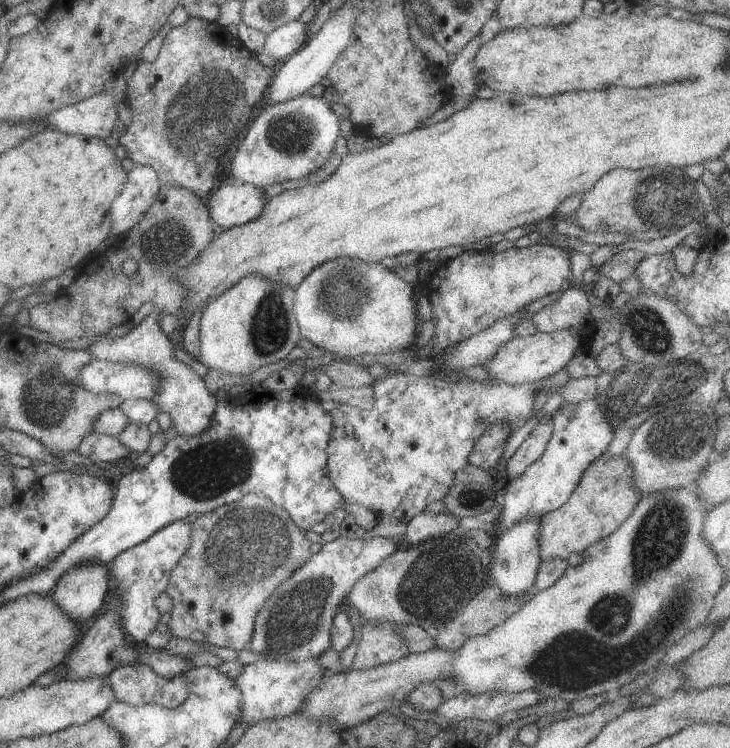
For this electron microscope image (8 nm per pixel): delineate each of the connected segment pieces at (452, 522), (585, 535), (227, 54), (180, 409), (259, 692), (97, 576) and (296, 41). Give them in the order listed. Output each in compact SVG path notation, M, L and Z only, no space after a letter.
M448 510L436 515L417 514L406 526L406 533L402 536L403 544L410 546L432 537L451 535L458 528L460 519Z
M604 453L600 458L590 463L566 504L541 516L539 528L541 560L553 559L554 557L568 559L574 553L584 552L591 544L618 530L618 527L634 512L635 506L640 502L640 499L641 492L633 483L631 462L623 455Z
M189 17L187 22L182 24L182 26L179 25L170 29L170 32L164 38L164 42L162 42L158 58L151 63L148 61L140 62L133 74L133 78L128 82L126 103L133 112L133 118L126 133L119 136L119 144L128 149L129 158L136 165L150 165L157 172L162 185L165 187L182 187L191 190L193 193L196 193L198 198L206 202L211 192L217 188L218 183L224 178L224 176L216 178L218 172L220 172L220 168L216 168L216 166L220 166L220 158L234 146L234 142L236 142L237 147L237 144L242 140L257 110L260 108L262 102L264 102L264 96L267 94L267 88L270 86L275 72L276 69L265 67L238 37L231 35L226 28L220 26L217 22L208 22L207 20L200 20L196 17Z
M158 311L146 316L138 326L133 328L125 337L105 338L92 344L87 351L91 352L94 359L112 361L113 363L132 363L143 367L153 368L163 378L163 387L153 398L159 409L170 414L171 424L182 436L196 436L213 424L213 416L217 405L216 396L206 386L203 378L190 368L178 361L174 355L177 349L168 335L162 330Z
M319 657L303 661L281 661L260 659L252 665L243 666L242 673L235 680L243 696L242 721L248 725L259 720L275 719L291 715L299 710L301 702L318 686L319 680L328 674L320 665Z
M82 563L79 567L72 567L53 586L53 599L71 619L82 623L92 618L104 606L104 601L107 599L106 594L112 586L110 574L111 572L104 563Z
M296 19L273 30L266 36L264 54L280 60L287 60L309 41L309 25Z

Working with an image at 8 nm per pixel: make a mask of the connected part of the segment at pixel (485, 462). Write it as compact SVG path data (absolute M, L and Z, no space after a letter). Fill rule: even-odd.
M495 423L475 442L469 456L469 464L489 470L500 462L511 429L508 425Z

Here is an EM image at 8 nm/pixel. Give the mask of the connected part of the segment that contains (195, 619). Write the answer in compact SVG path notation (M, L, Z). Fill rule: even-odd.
M250 493L243 496L239 501L232 504L222 505L215 511L201 514L196 522L191 524L191 545L186 551L186 554L178 561L178 564L172 569L171 577L169 578L168 586L165 593L172 598L174 606L171 610L171 619L168 626L171 633L176 638L188 638L188 640L197 641L202 645L207 644L216 645L226 648L232 648L236 652L246 649L246 644L250 642L252 633L255 627L256 615L260 612L262 605L266 602L266 599L281 585L288 577L298 570L313 554L310 551L312 543L305 538L305 531L303 531L295 522L291 519L287 510L284 510L281 506L274 504L267 496L260 493Z

